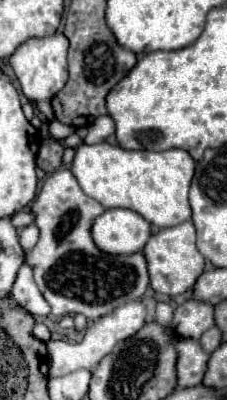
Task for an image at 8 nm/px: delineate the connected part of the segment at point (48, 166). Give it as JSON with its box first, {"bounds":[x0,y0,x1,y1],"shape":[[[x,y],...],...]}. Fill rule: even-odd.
{"bounds":[36,142,64,172],"shape":[[[58,142],[42,144],[38,150],[38,156],[36,156],[36,164],[44,172],[54,172],[58,166],[62,166],[62,154],[64,154],[62,144],[58,144]]]}

